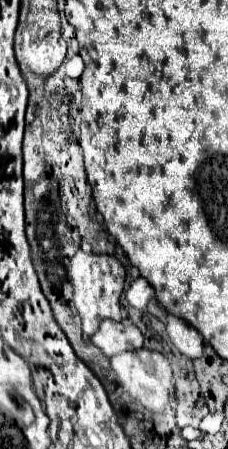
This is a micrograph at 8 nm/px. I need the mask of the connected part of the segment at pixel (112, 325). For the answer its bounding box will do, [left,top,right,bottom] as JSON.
[91,320,145,356]

